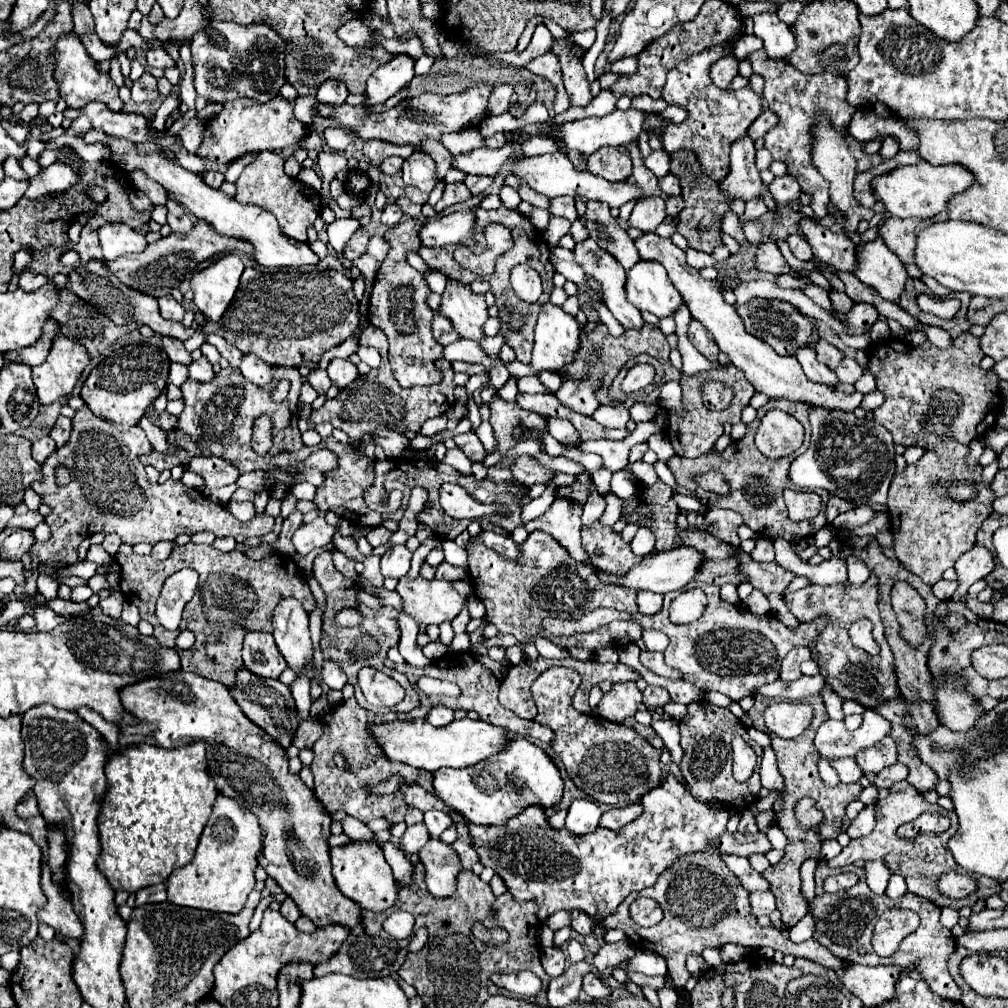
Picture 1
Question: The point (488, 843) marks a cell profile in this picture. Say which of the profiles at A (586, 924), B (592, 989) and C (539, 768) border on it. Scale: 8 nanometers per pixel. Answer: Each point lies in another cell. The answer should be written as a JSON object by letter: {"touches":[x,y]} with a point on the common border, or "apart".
{"A":{"touches":[587,915]},"B":"apart","C":{"touches":[509,818]}}

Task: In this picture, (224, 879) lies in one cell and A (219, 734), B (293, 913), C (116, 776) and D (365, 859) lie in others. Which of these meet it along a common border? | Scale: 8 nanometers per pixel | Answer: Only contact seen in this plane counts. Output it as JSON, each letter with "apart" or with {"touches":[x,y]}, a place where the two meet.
{"A":{"touches":[254,814]},"B":"apart","C":{"touches":[197,842]},"D":"apart"}

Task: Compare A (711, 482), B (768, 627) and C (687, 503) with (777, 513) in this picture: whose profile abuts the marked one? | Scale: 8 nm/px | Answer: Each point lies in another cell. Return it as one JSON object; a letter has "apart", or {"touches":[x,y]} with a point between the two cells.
{"A":{"touches":[728,485]},"B":"apart","C":{"touches":[701,502]}}

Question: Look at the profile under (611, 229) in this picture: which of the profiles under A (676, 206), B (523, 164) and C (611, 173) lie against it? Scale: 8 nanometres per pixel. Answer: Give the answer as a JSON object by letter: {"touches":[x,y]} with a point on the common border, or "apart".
{"A":"apart","B":{"touches":[599,201]},"C":"apart"}

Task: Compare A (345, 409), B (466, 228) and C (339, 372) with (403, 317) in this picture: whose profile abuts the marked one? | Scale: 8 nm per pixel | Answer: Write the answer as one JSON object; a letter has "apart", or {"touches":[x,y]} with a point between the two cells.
{"A":{"touches":[390,365]},"B":{"touches":[417,232]},"C":"apart"}

